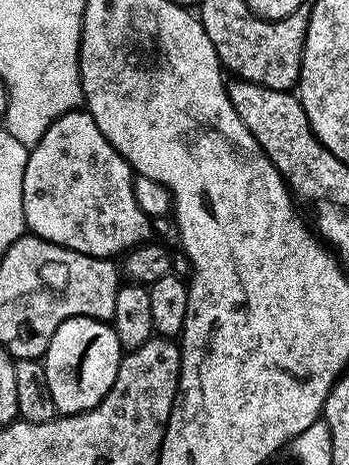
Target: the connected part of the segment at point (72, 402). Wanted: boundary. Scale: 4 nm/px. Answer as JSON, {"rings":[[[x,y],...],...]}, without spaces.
{"rings":[[[69,318],[61,322],[43,355],[51,400],[55,400],[58,411],[62,415],[81,414],[98,406],[111,384],[115,384],[122,357],[117,334],[109,322],[94,318]]]}

